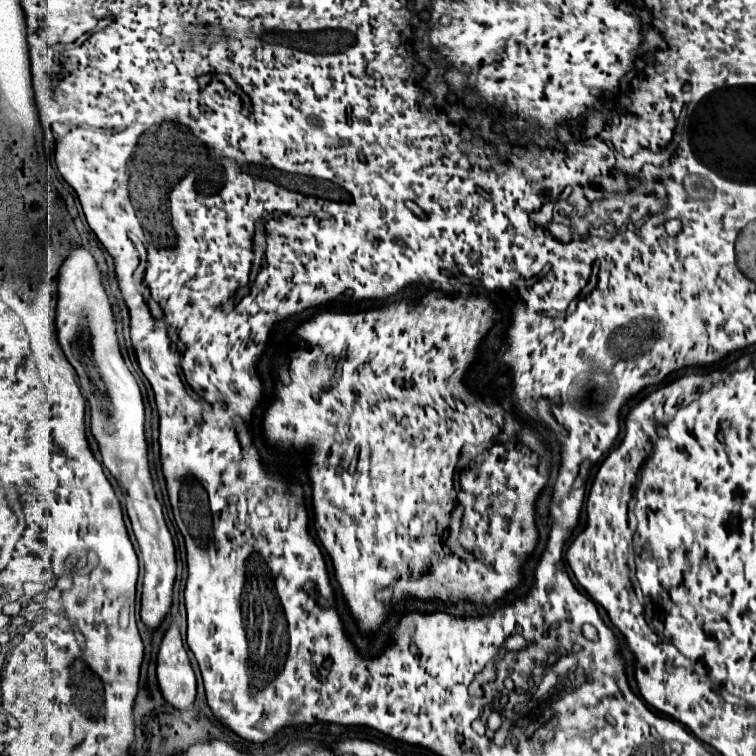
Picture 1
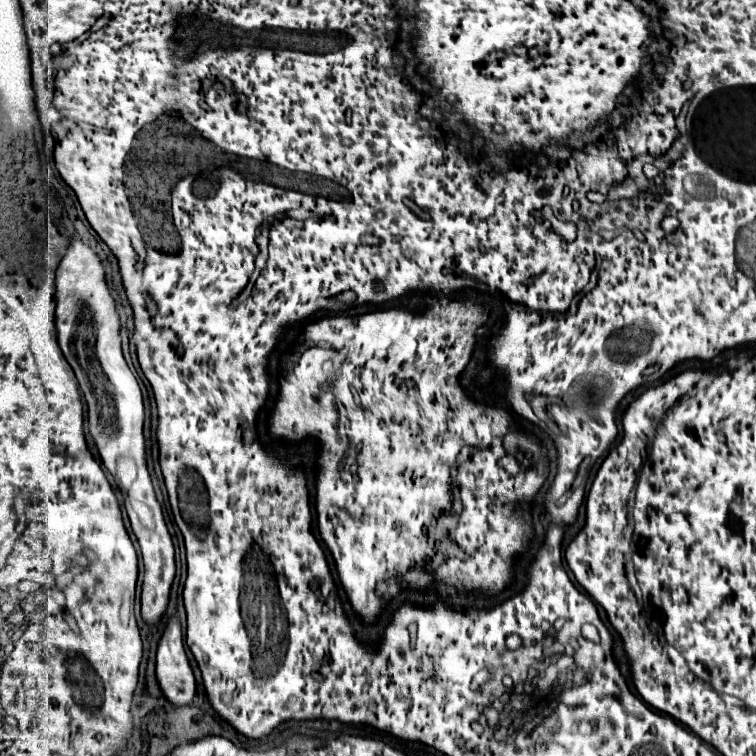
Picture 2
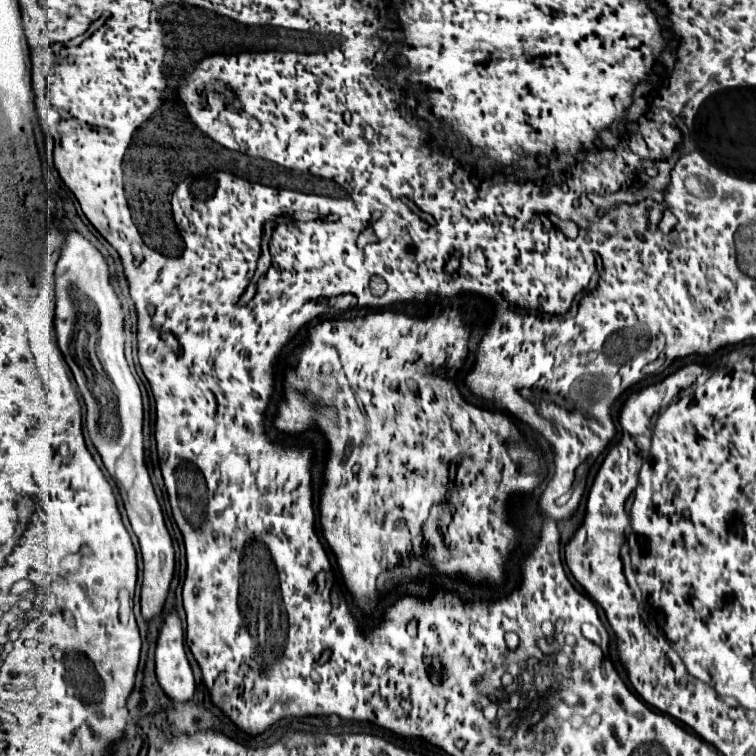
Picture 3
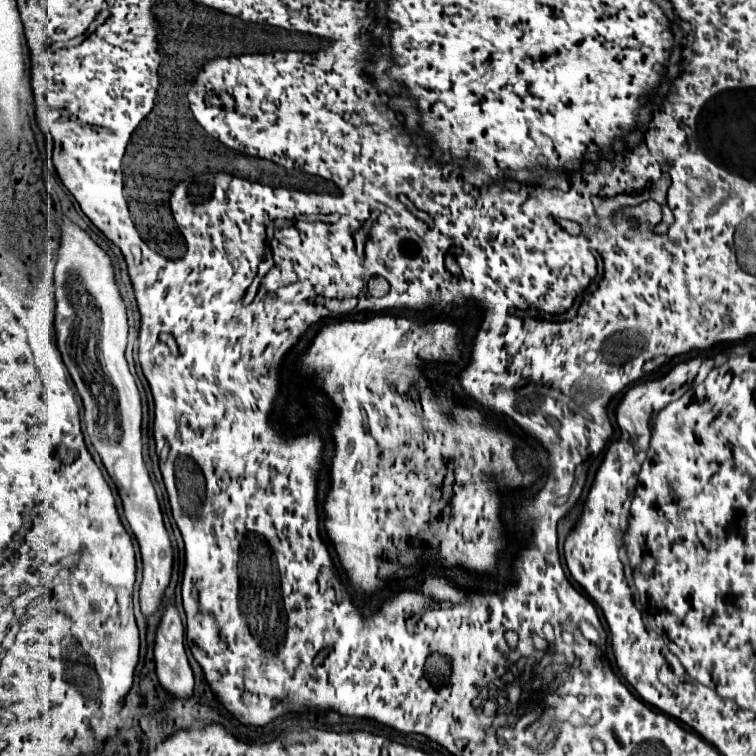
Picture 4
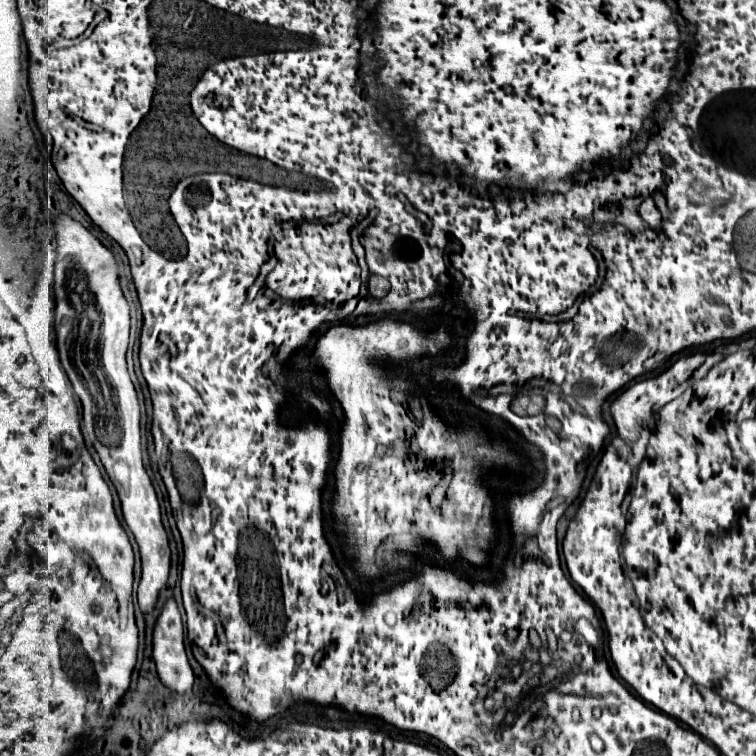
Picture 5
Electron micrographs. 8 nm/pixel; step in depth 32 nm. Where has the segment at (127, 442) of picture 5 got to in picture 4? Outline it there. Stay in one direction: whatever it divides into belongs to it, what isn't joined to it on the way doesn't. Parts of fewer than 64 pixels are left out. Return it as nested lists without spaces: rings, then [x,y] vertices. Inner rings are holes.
[[[64,222],[62,224],[62,242],[56,258],[56,338],[58,338],[58,348],[62,354],[62,360],[76,384],[76,390],[84,402],[84,422],[88,436],[96,448],[96,452],[102,458],[104,468],[112,476],[118,494],[124,504],[124,514],[132,526],[132,532],[140,544],[142,552],[142,564],[144,564],[144,580],[140,586],[140,606],[142,614],[150,616],[158,610],[164,592],[170,584],[172,576],[172,564],[174,564],[174,554],[172,554],[172,542],[170,536],[164,528],[162,522],[162,512],[160,504],[152,486],[152,480],[148,476],[148,470],[144,466],[142,458],[142,402],[140,402],[140,392],[134,382],[134,376],[128,372],[128,362],[124,358],[126,350],[126,336],[128,336],[128,320],[126,320],[126,306],[120,298],[118,286],[114,282],[114,270],[110,256],[100,250],[92,238],[78,228],[74,222]]]

